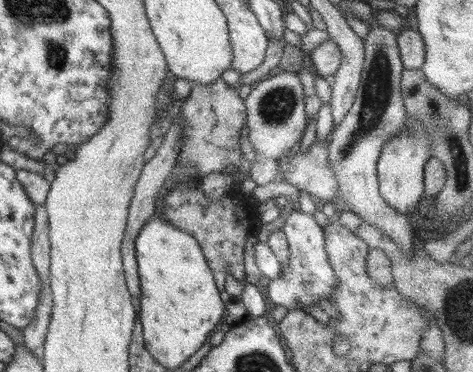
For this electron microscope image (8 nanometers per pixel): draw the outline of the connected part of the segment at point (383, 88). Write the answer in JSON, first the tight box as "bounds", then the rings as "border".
{"bounds":[327,25,414,258],"border":[[[377,25],[369,29],[364,41],[364,65],[361,73],[361,82],[356,92],[356,99],[349,109],[349,113],[341,120],[339,126],[333,126],[333,131],[327,138],[327,162],[333,169],[337,178],[337,192],[339,192],[341,208],[357,213],[365,222],[374,224],[385,236],[399,246],[401,254],[411,258],[414,233],[410,224],[409,215],[398,213],[392,206],[389,206],[379,193],[377,164],[383,150],[383,144],[391,140],[393,136],[399,136],[406,126],[406,108],[402,99],[400,82],[404,66],[400,57],[400,50],[397,44],[397,36],[388,28]]]}

